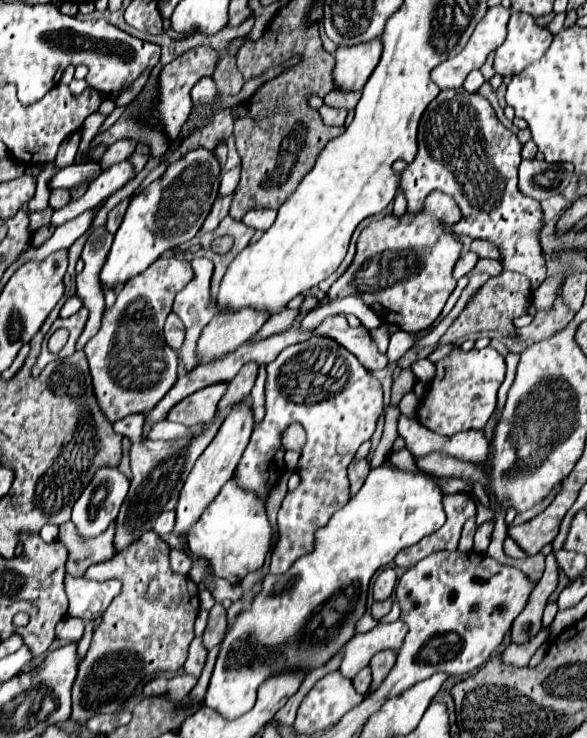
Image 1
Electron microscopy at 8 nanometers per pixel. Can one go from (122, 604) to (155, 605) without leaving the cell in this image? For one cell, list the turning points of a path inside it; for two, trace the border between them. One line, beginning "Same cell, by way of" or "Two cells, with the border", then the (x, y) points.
Same cell, by way of (144, 619)

